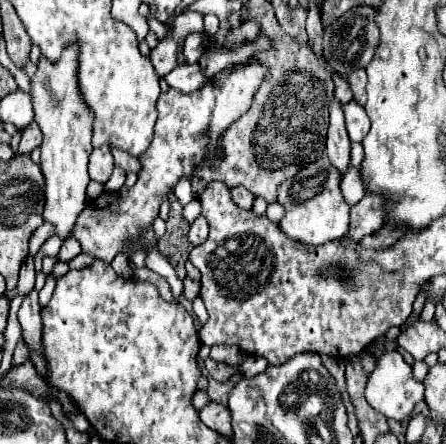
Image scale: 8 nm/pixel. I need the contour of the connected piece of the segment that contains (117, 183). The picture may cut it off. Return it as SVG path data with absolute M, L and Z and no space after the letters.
M115 166L110 179L104 184L104 189L110 192L119 191L123 187L125 180L126 172Z

